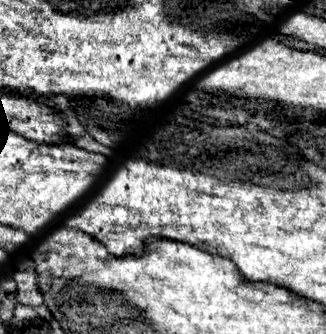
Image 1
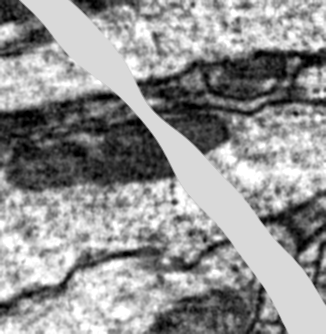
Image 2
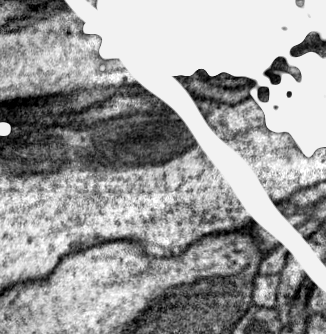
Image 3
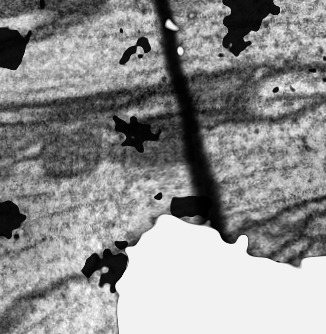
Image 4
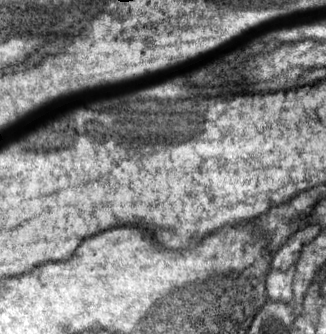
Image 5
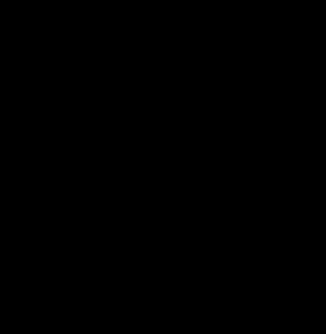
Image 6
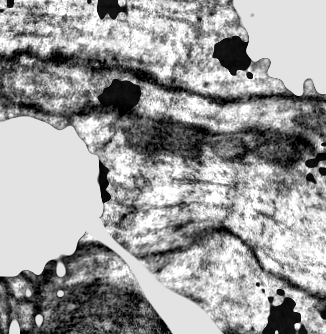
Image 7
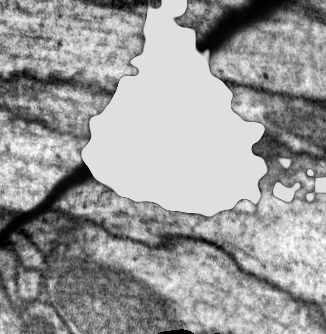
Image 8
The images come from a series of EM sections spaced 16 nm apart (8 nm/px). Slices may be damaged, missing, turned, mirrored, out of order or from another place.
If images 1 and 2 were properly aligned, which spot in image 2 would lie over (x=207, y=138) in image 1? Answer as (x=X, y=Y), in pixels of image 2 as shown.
(x=106, y=143)

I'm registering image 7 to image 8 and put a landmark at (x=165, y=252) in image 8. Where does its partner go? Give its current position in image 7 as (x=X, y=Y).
(x=198, y=250)

